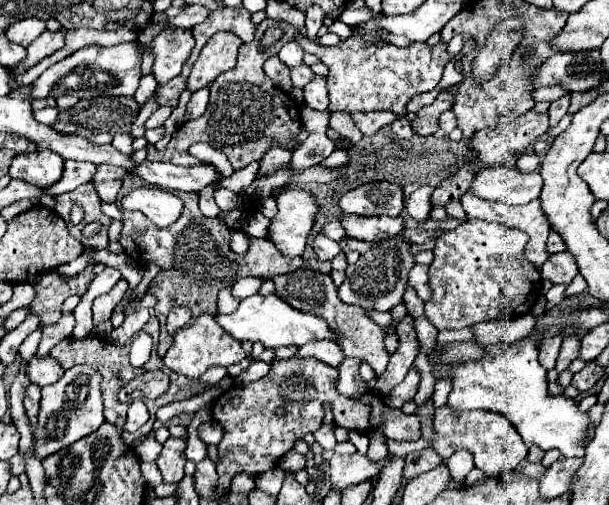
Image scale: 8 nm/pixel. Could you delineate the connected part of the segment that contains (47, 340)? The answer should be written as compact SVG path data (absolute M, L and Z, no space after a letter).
M69 313L69 315L63 315L61 321L57 321L55 324L40 325L42 337L36 355L48 355L59 341L63 341L65 337L71 337L73 325L75 325L75 319L73 319L71 313Z

